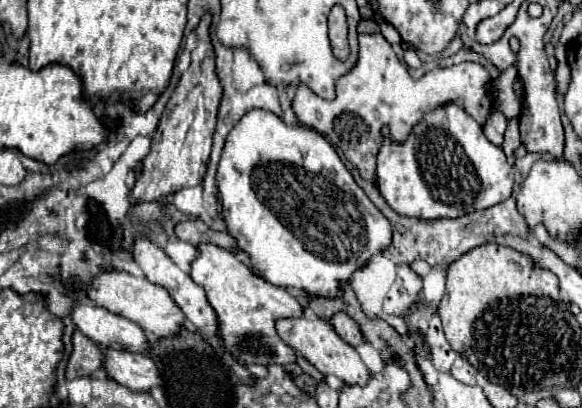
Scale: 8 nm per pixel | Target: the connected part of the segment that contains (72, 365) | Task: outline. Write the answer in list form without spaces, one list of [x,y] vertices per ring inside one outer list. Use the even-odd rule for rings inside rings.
[[[79,330],[73,332],[73,352],[67,362],[65,378],[73,380],[79,376],[89,376],[93,370],[101,368],[101,348],[93,344]]]

